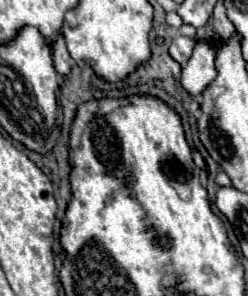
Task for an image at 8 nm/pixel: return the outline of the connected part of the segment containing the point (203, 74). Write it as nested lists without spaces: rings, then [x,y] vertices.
[[[208,41],[196,43],[192,57],[182,69],[182,87],[190,95],[200,95],[214,81],[216,77],[214,55],[216,55],[216,47],[212,43]]]

